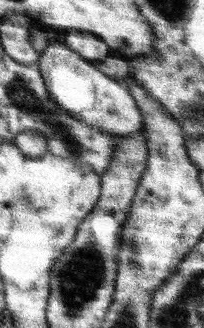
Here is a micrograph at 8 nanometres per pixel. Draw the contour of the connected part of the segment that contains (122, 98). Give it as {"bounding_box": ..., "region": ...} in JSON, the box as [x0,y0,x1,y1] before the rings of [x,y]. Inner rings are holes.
{"bounding_box":[39,40,144,137],"region":[[[57,40],[53,44],[50,43],[39,63],[55,102],[59,102],[67,112],[71,112],[75,120],[87,122],[111,136],[123,137],[144,127],[143,112],[132,91],[117,78],[106,75],[90,59],[73,50],[67,42]]]}

